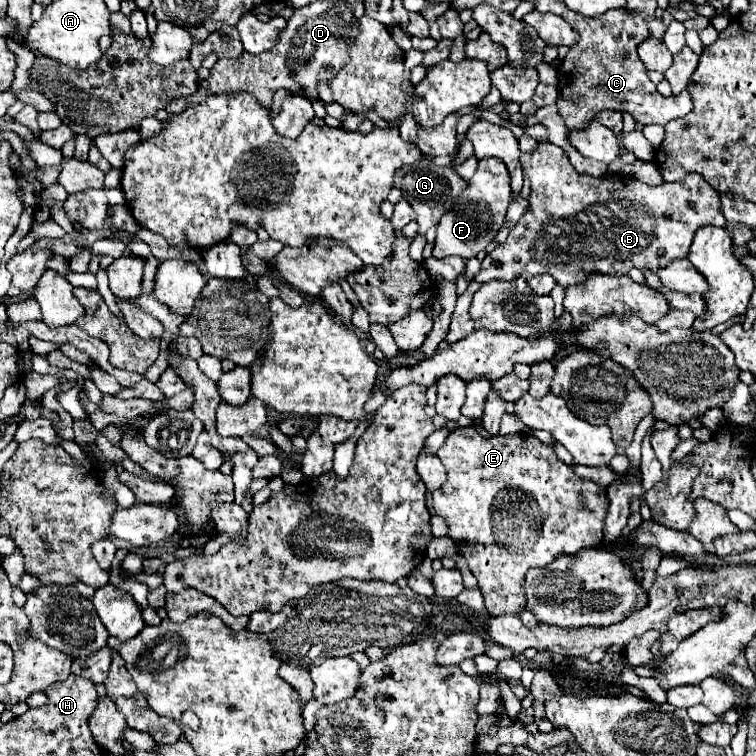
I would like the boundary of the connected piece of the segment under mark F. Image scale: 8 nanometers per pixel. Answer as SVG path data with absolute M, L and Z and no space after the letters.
M497 158L479 160L475 176L469 180L467 188L459 194L459 198L451 206L451 210L445 212L437 224L433 256L435 258L461 256L465 260L475 258L481 250L485 250L485 246L501 230L501 226L505 222L509 200L511 200L511 188L509 188L509 172L507 172L505 164Z

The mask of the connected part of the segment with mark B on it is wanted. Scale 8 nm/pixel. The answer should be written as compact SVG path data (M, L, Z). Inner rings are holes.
M539 142L539 148L535 150L535 152L531 152L531 154L521 154L521 166L523 166L523 170L527 172L527 176L529 176L529 180L531 180L531 196L529 196L529 202L531 202L531 208L525 212L525 216L521 216L521 220L517 222L517 226L511 230L511 234L507 236L507 240L501 244L501 246L497 246L491 254L487 254L485 258L483 258L483 262L481 262L481 270L479 270L479 274L475 274L473 276L473 280L475 282L479 282L479 284L483 284L483 282L487 282L487 280L513 280L513 278L519 278L519 276L523 276L523 278L533 278L533 276L537 276L537 274L551 274L555 280L557 280L557 284L561 284L563 288L567 288L567 286L573 286L573 284L579 284L581 280L585 280L583 276L589 276L591 272L601 272L601 274L627 274L631 268L639 268L639 270L643 270L643 268L649 268L649 270L657 270L661 264L667 264L669 260L673 260L673 258L685 258L687 254L689 254L689 246L691 246L691 240L693 240L693 236L695 236L695 232L697 232L697 228L701 228L701 226L723 226L725 224L725 218L721 216L721 212L719 212L719 208L717 208L717 192L709 186L709 184L705 184L705 180L701 180L701 176L697 176L697 174L689 174L689 176L685 176L683 180L679 180L679 182L665 182L665 184L661 184L661 186L647 186L647 184L643 184L643 182L639 182L639 180L631 180L631 178L621 178L621 176L617 176L617 174L605 174L605 176L599 176L599 178L595 178L595 176L589 176L589 174L579 174L575 168L573 168L573 164L569 162L569 158L567 158L567 154L559 148L559 146L555 146L555 144L551 144L551 142Z

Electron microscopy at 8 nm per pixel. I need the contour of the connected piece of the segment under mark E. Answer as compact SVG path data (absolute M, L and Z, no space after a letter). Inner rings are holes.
M465 426L465 428L457 428L449 434L447 442L437 450L437 456L439 460L443 462L445 470L447 470L447 482L435 490L431 494L431 504L433 504L433 510L445 518L445 522L449 524L449 538L457 542L457 550L465 556L467 560L467 566L469 570L473 572L473 576L477 578L479 582L479 588L485 596L485 606L489 610L489 614L493 616L499 616L499 614L509 614L509 612L515 612L515 614L521 614L525 612L525 606L527 606L527 598L525 598L525 590L523 590L523 582L525 582L525 574L529 568L541 568L541 566L547 566L551 564L559 554L577 554L581 548L591 548L591 546L599 546L601 542L601 536L603 536L603 520L605 520L605 514L607 514L607 508L609 508L609 498L607 498L607 488L601 488L597 486L593 480L585 480L585 478L579 478L567 464L563 464L557 454L553 452L551 446L539 442L535 436L529 436L529 434L509 434L509 436L491 436L491 438L483 438L473 426ZM579 490L587 490L587 502L585 498L581 496Z

